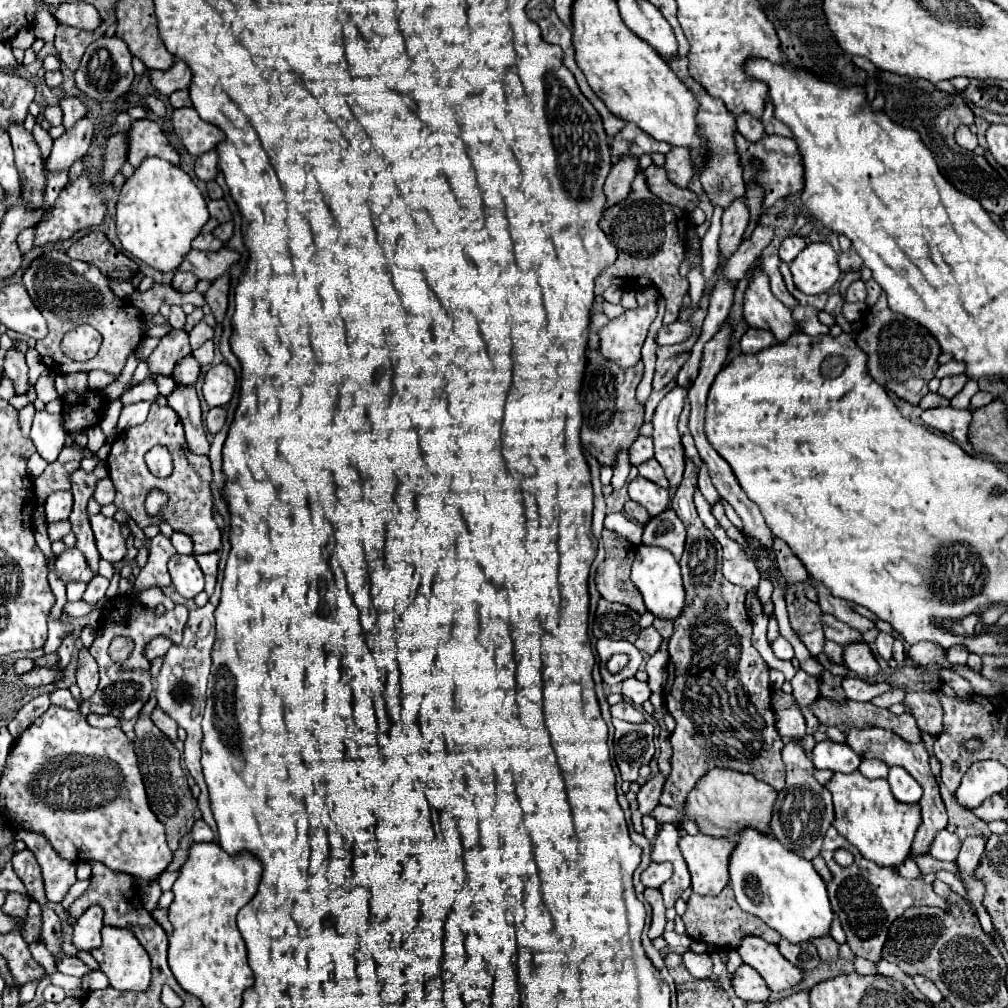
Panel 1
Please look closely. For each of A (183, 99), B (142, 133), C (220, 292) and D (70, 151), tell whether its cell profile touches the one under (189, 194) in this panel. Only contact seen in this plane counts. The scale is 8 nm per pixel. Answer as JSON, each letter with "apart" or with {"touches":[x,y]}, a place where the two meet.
{"A":"apart","B":{"touches":[159,158]},"C":"apart","D":"apart"}

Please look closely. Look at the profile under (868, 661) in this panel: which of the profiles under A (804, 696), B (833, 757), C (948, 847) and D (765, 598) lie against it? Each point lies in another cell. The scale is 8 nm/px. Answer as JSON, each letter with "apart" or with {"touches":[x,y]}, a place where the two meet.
{"A":"apart","B":"apart","C":"apart","D":"apart"}

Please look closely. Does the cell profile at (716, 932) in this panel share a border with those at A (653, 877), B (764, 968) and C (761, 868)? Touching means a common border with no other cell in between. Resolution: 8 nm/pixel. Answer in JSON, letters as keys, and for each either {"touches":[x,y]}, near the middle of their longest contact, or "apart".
{"A":"apart","B":{"touches":[757,936]},"C":{"touches":[752,914]}}

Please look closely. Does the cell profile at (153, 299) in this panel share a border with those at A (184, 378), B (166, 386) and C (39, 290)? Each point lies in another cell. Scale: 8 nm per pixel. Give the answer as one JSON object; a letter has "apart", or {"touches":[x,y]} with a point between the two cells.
{"A":"apart","B":"apart","C":{"touches":[136,306]}}

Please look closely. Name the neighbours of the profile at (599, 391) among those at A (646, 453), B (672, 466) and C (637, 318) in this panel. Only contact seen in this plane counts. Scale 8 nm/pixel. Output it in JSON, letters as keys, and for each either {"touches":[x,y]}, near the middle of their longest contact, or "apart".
{"A":{"touches":[637,437]},"B":{"touches":[653,428]},"C":{"touches":[615,361]}}

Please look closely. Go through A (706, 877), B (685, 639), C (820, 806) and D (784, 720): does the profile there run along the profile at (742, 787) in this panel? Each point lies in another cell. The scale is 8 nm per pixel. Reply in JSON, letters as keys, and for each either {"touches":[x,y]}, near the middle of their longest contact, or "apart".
{"A":{"touches":[718,837]},"B":{"touches":[733,770]},"C":{"touches":[772,814]},"D":"apart"}

